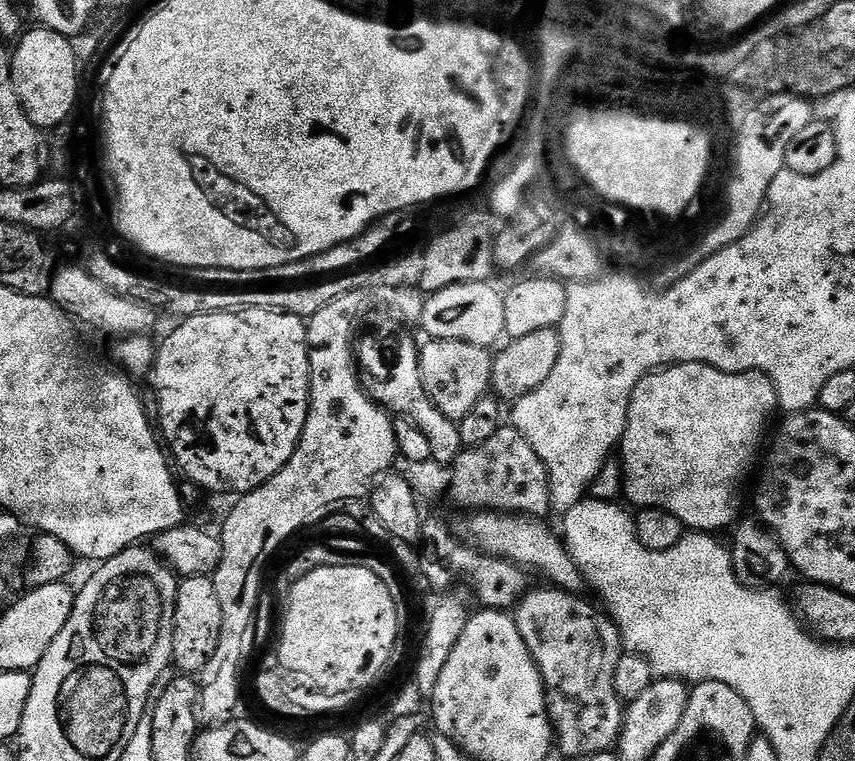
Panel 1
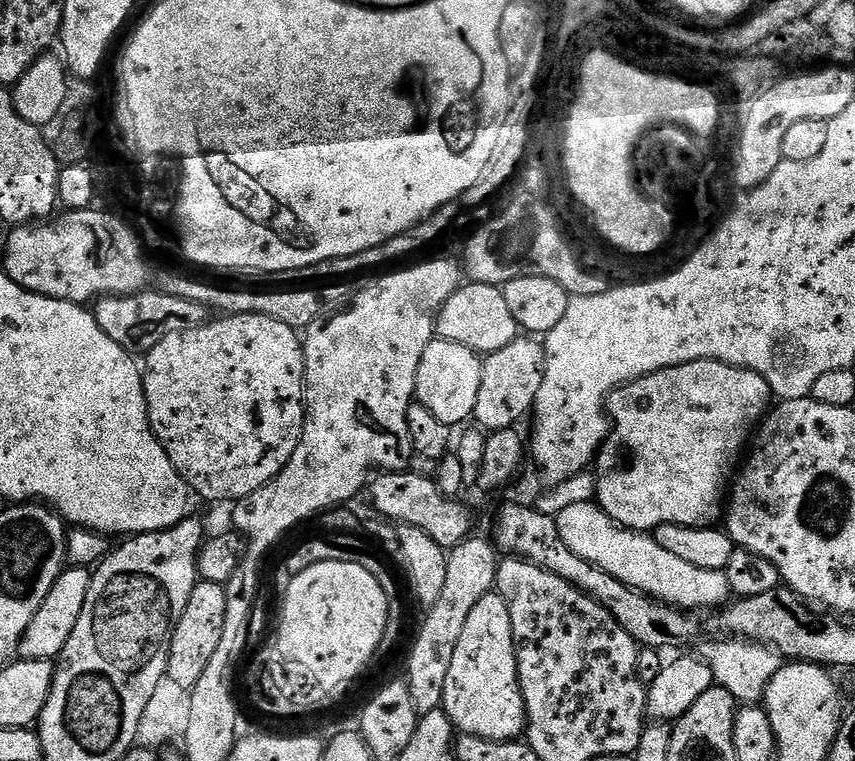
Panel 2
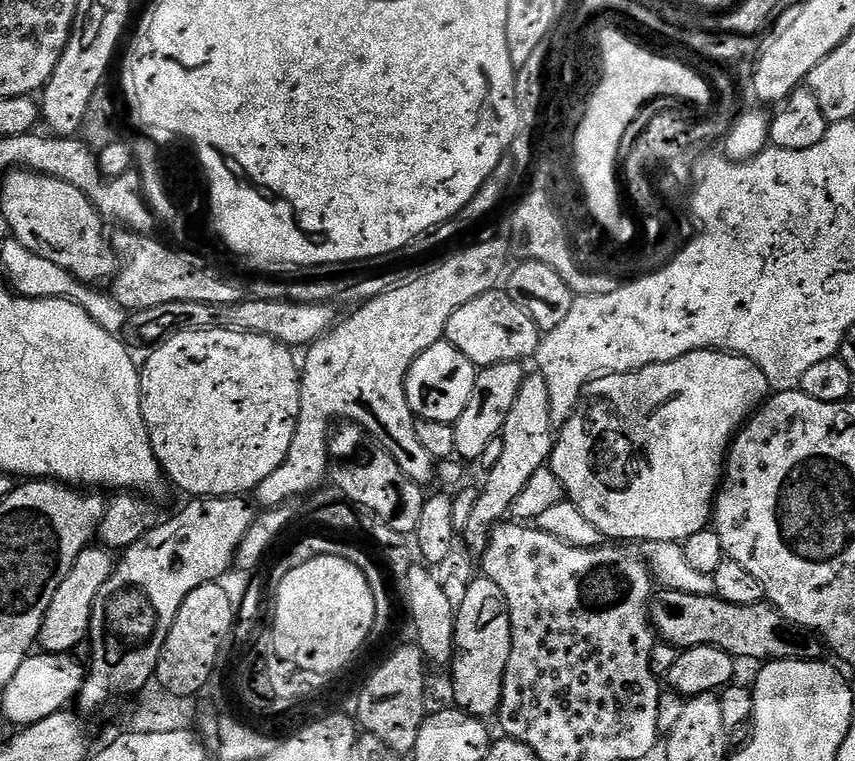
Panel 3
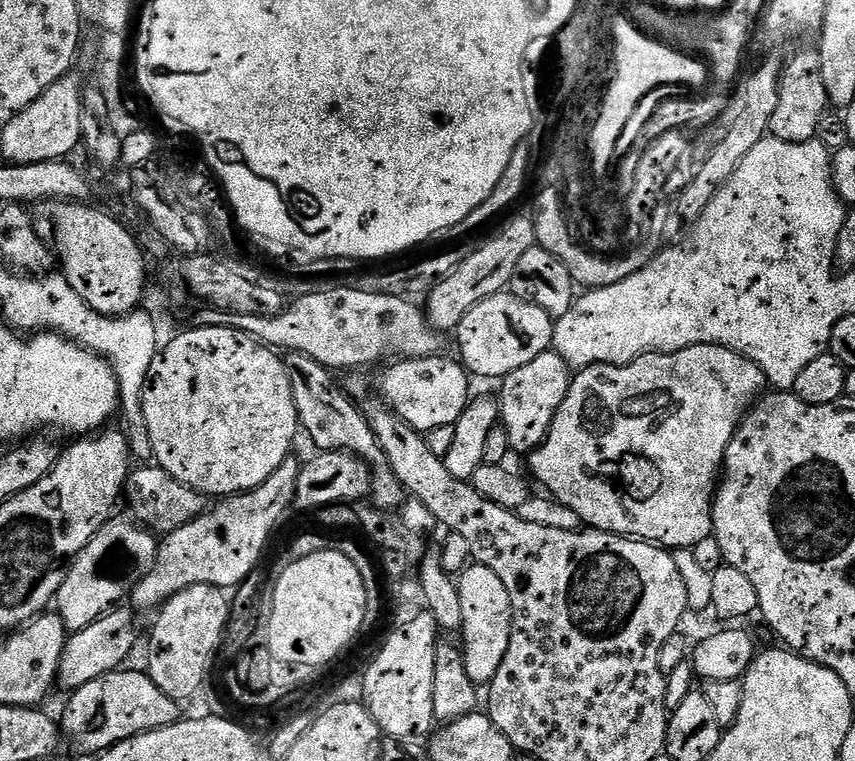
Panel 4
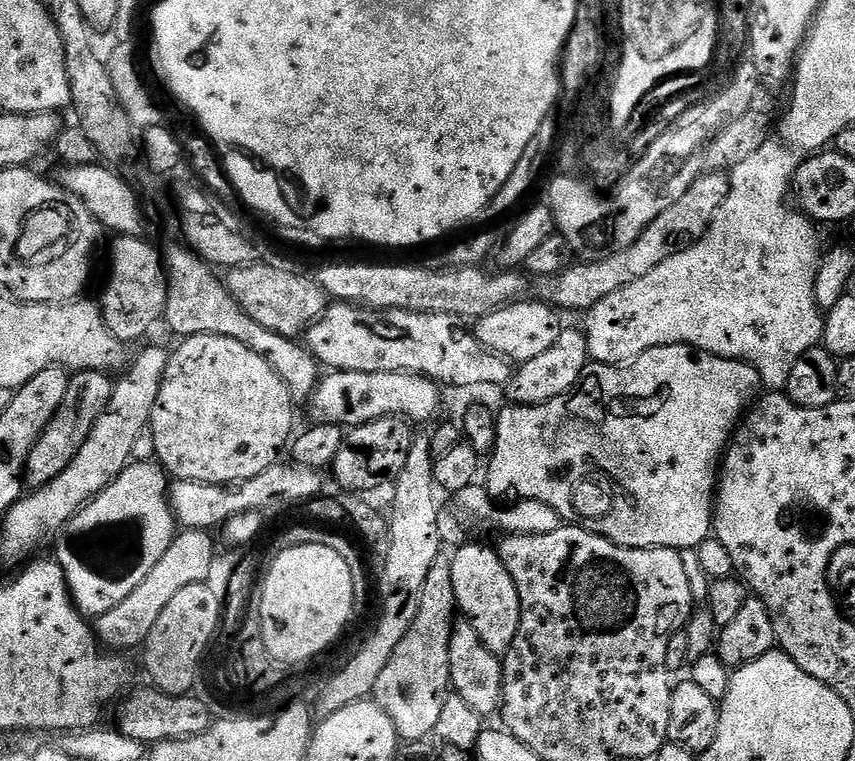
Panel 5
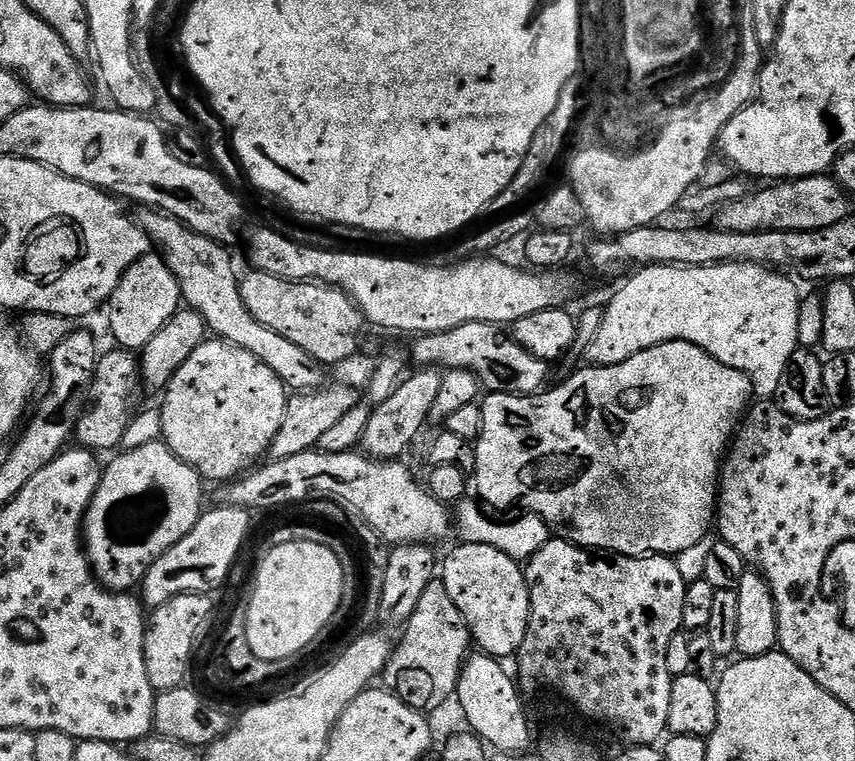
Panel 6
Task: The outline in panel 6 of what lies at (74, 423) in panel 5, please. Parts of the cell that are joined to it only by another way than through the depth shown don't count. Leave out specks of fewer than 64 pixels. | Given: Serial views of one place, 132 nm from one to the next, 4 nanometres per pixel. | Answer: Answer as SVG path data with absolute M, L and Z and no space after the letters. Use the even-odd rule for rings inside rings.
M119 346L113 349L113 352L108 352L105 356L103 353L97 359L92 385L88 388L88 401L84 404L74 433L75 443L79 447L97 454L108 451L111 453L121 447L120 443L125 443L126 433L129 431L128 423L131 422L132 411L136 408L136 395L142 392L142 377L137 357L129 349Z

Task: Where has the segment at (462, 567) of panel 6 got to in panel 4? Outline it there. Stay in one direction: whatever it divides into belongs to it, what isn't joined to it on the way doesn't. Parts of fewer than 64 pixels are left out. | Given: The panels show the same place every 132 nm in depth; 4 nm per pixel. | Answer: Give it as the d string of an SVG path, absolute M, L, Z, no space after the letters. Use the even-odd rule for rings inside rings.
M475 562L458 576L460 601L462 602L462 618L464 627L462 651L466 662L466 674L477 686L491 684L494 674L498 674L498 666L502 666L502 658L506 658L506 650L510 646L512 633L512 603L506 586L502 586L502 578L494 574L486 566Z

